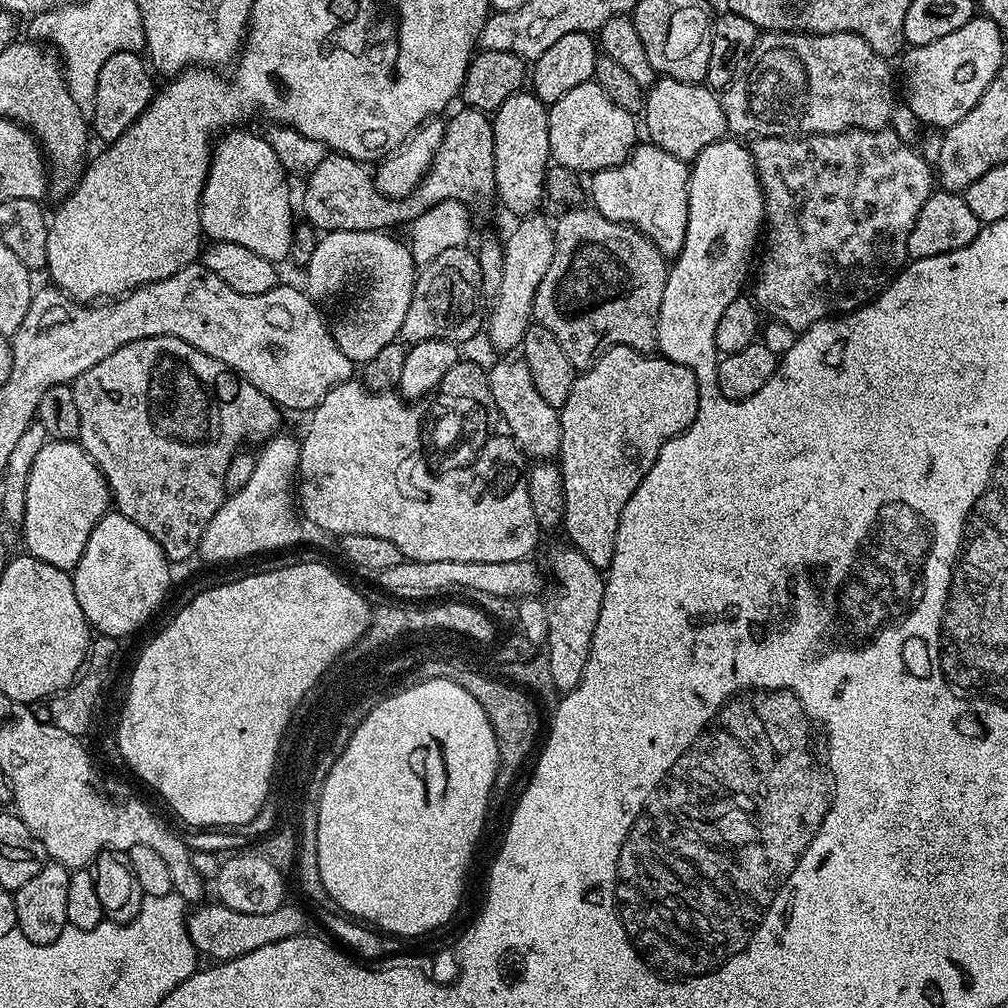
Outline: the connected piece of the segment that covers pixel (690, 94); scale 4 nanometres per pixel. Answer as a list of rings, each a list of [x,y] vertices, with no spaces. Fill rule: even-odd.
[[[665,76],[657,79],[647,89],[642,113],[642,128],[648,131],[647,139],[662,150],[674,154],[674,158],[685,162],[696,159],[706,146],[725,139],[728,123],[721,97],[704,84],[678,82]]]

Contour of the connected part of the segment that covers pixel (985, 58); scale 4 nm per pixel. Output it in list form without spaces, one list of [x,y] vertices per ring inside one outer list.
[[[980,14],[974,16],[965,26],[960,26],[951,34],[938,38],[925,46],[909,47],[901,57],[902,62],[902,98],[909,110],[922,122],[946,130],[955,122],[960,122],[977,105],[979,98],[989,88],[990,82],[1001,68],[1002,58],[1006,55],[1005,37],[992,19]]]

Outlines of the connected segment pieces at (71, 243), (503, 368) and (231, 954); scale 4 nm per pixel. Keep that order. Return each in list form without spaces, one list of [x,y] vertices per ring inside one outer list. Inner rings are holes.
[[[247,32],[246,39],[242,45],[242,51],[239,53],[238,59],[235,61],[234,67],[231,69],[232,81],[227,84],[220,76],[215,76],[213,69],[208,66],[193,66],[185,68],[175,78],[167,81],[168,88],[164,88],[155,93],[152,101],[146,106],[146,110],[138,119],[130,125],[122,135],[111,141],[107,145],[105,152],[100,152],[96,157],[87,161],[84,169],[84,175],[80,177],[80,181],[76,183],[76,188],[59,201],[60,209],[56,213],[51,213],[48,221],[48,237],[46,238],[46,262],[48,263],[46,275],[49,276],[51,283],[62,289],[66,295],[74,300],[81,302],[96,302],[101,298],[119,298],[135,288],[141,288],[144,284],[150,282],[158,282],[162,278],[170,278],[170,274],[178,274],[178,270],[182,270],[188,264],[197,263],[198,257],[202,252],[202,233],[200,231],[200,199],[202,198],[202,190],[204,183],[208,177],[208,167],[212,161],[212,150],[214,141],[218,134],[225,130],[235,129],[243,120],[252,120],[255,116],[261,116],[264,120],[272,120],[268,122],[279,122],[284,125],[288,120],[288,112],[292,112],[292,108],[288,108],[288,104],[284,104],[284,100],[280,100],[280,96],[276,96],[276,88],[272,88],[272,80],[268,80],[268,76],[264,76],[264,64],[260,64],[260,32]]]
[[[511,352],[505,353],[498,359],[500,360],[492,368],[490,366],[487,373],[490,392],[494,397],[499,417],[502,422],[504,418],[508,426],[507,433],[527,457],[534,460],[553,459],[559,453],[561,446],[559,411],[539,397],[523,355]]]
[[[219,902],[208,903],[201,903],[187,913],[187,926],[189,938],[197,953],[204,958],[209,956],[209,961],[212,962],[242,958],[242,954],[250,954],[250,950],[270,946],[270,942],[282,942],[305,931],[304,912],[300,908],[295,908],[291,902],[281,904],[278,910],[254,914],[230,910]]]

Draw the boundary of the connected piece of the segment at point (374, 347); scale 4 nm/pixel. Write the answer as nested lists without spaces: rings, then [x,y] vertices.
[[[384,230],[326,232],[319,238],[308,260],[306,291],[317,302],[340,300],[340,313],[331,325],[332,337],[353,365],[363,366],[398,340],[406,310],[410,310],[418,266],[411,247]]]

